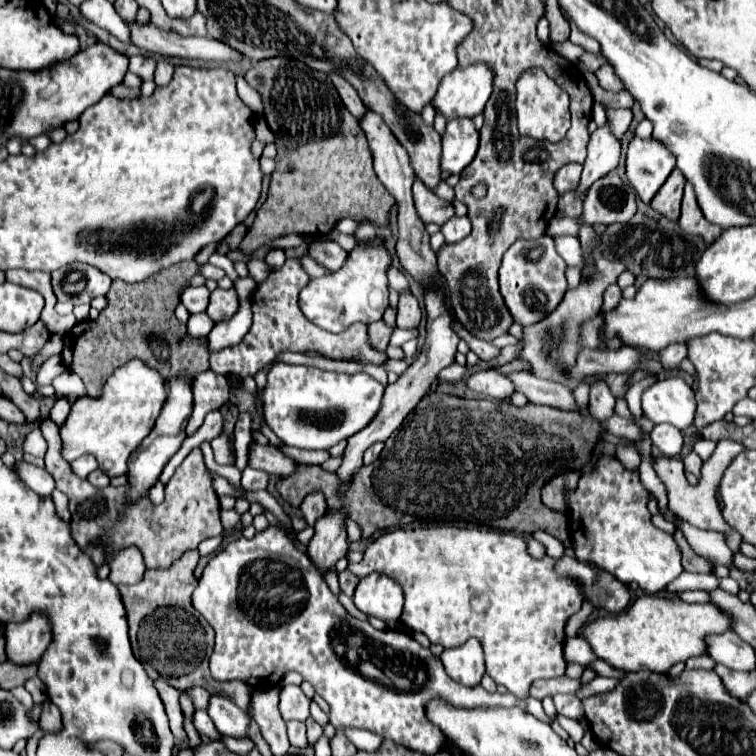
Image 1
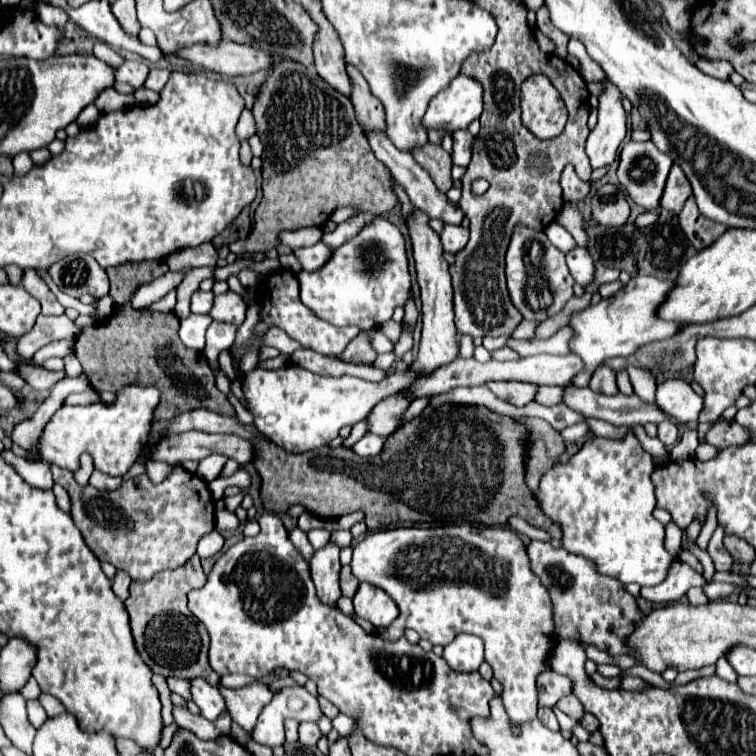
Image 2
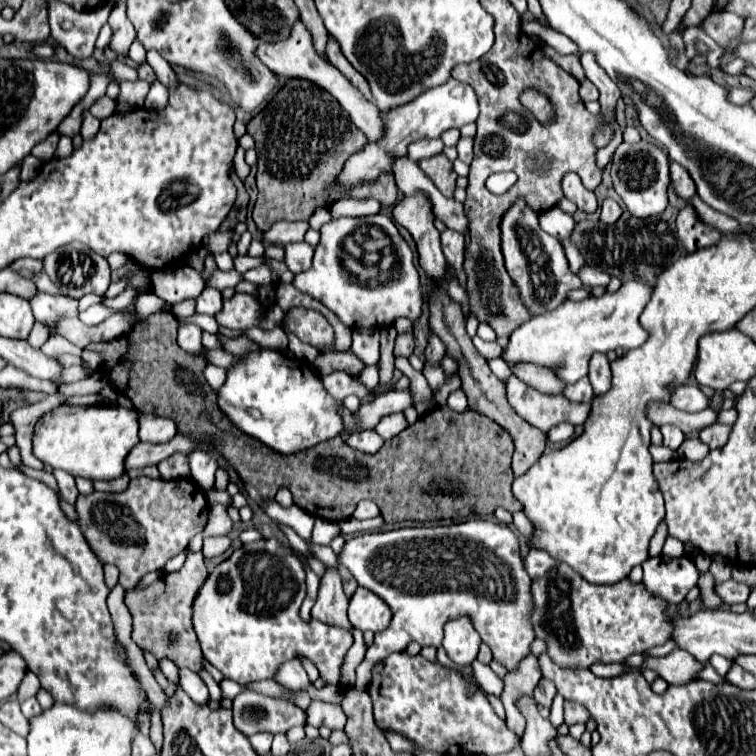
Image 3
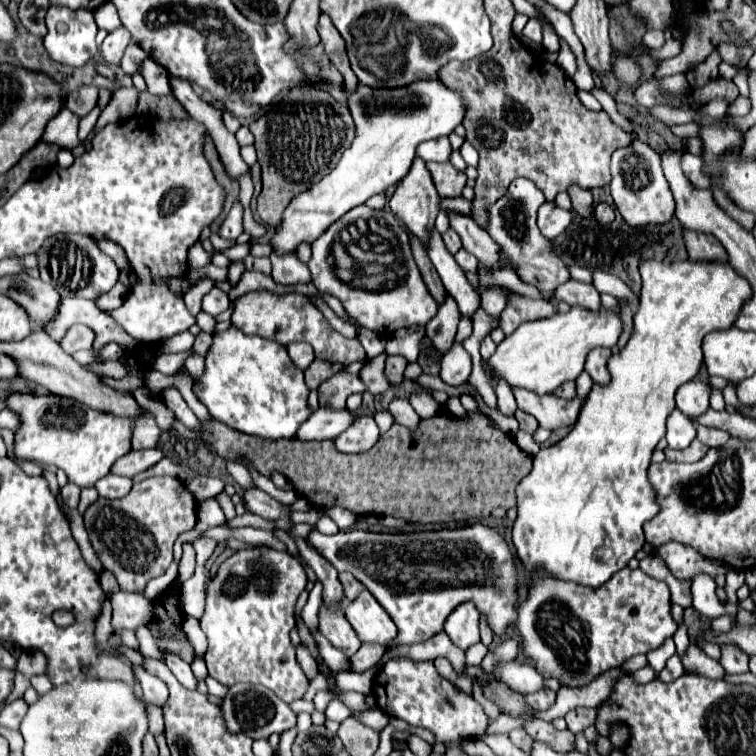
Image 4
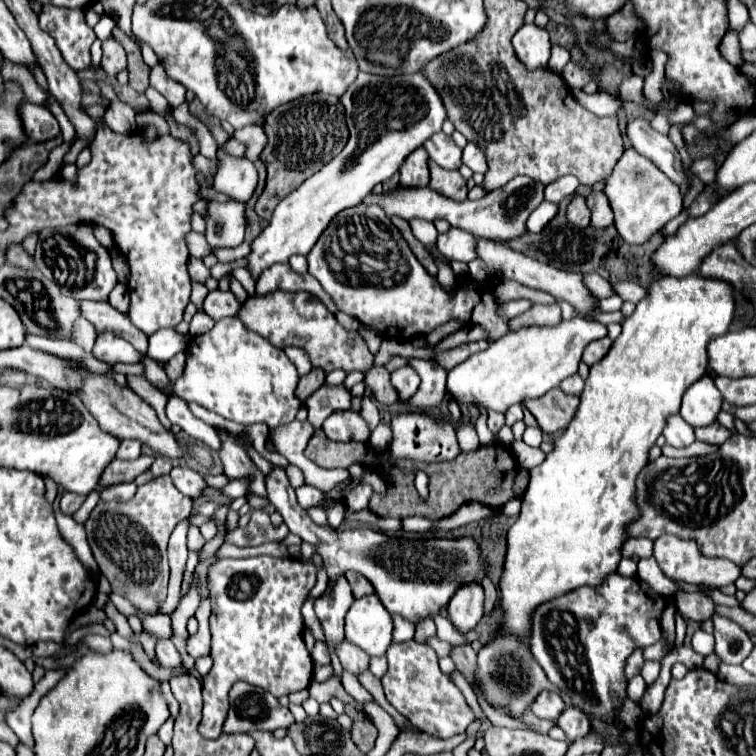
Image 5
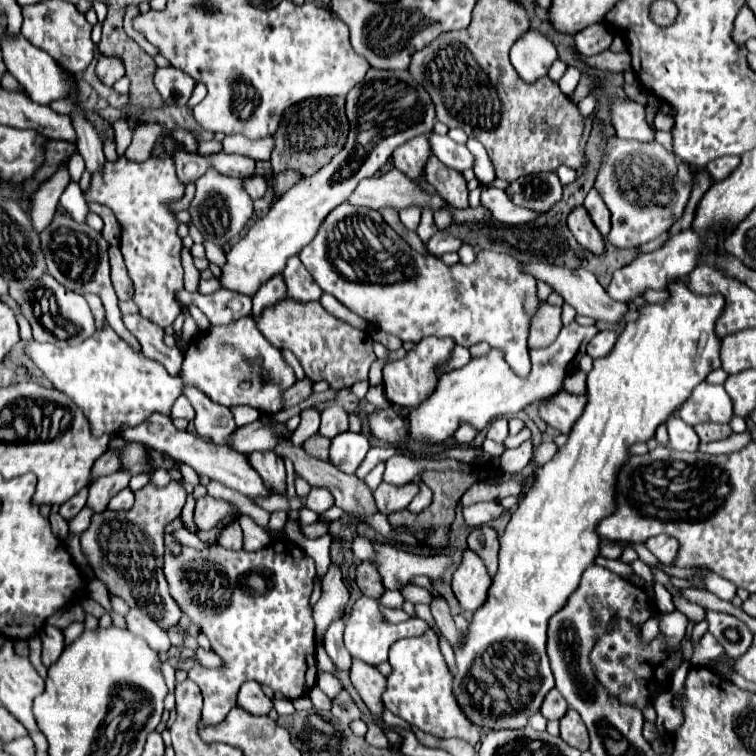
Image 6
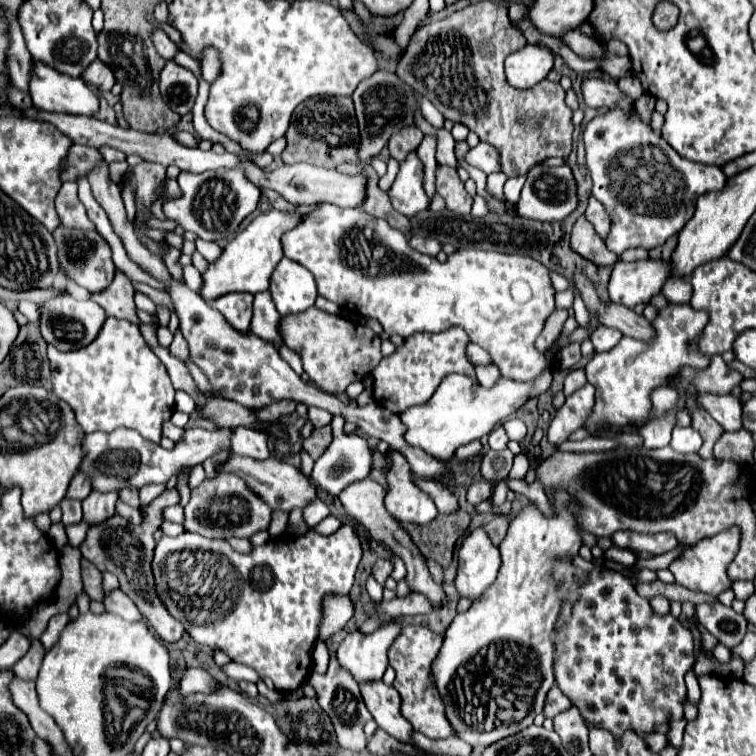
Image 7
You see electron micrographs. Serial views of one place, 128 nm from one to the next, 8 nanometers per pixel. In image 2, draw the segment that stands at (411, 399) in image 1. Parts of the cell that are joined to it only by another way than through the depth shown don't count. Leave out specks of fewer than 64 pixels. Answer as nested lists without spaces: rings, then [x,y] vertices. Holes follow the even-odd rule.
[[[414,208],[410,212],[406,224],[412,240],[412,250],[414,250],[414,266],[416,266],[416,278],[420,284],[422,292],[422,342],[420,342],[420,352],[412,364],[412,370],[428,374],[436,370],[438,366],[444,366],[452,362],[458,356],[458,336],[456,336],[456,326],[454,326],[454,310],[452,310],[452,276],[448,270],[448,262],[444,260],[444,250],[440,244],[440,236],[430,228],[428,216]],[[402,392],[380,400],[380,404],[376,404],[376,408],[370,414],[370,432],[384,436],[384,438],[390,436],[396,430],[398,418],[402,416],[402,412],[406,410],[408,404],[410,404],[410,400],[404,398]]]

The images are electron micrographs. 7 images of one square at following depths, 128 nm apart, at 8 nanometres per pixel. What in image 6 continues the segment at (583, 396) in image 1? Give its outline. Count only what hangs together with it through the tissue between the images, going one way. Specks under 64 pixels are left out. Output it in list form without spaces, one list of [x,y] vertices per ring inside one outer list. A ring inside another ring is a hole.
[[[576,322],[564,326],[558,338],[548,348],[530,350],[532,372],[528,378],[518,378],[508,368],[502,354],[494,350],[490,350],[490,354],[484,358],[472,358],[464,368],[444,374],[434,394],[424,404],[414,408],[408,416],[408,430],[412,440],[436,446],[452,438],[464,422],[468,422],[480,432],[496,418],[518,416],[518,412],[522,412],[528,404],[554,396],[562,388],[564,376],[578,366],[580,356],[584,356],[586,352],[586,344],[594,338],[596,332],[598,330],[594,326],[580,326]]]

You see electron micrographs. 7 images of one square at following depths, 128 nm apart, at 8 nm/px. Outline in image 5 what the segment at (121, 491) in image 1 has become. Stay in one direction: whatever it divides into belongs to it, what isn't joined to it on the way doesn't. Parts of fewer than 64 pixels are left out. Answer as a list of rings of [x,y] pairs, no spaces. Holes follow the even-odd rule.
[[[158,476],[138,486],[130,502],[98,502],[86,520],[88,544],[100,572],[110,582],[112,592],[128,598],[136,610],[150,616],[158,614],[158,596],[162,596],[158,582],[168,582],[166,544],[174,526],[190,512],[192,500],[172,484],[170,476]]]

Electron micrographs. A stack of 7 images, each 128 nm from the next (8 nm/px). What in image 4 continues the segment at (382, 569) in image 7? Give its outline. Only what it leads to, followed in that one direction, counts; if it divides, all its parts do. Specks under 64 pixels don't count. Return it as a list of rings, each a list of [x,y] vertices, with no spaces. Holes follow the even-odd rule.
[[[342,572],[340,574],[340,582],[344,586],[344,592],[346,592],[346,602],[352,602],[354,598],[358,598],[358,594],[364,590],[364,584],[360,584],[352,574],[348,572]]]

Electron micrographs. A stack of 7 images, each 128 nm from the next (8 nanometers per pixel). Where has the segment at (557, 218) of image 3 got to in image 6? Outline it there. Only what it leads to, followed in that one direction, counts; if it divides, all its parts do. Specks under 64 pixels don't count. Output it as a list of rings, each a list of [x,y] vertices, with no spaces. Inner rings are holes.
[[[480,186],[480,190],[482,190],[482,206],[498,222],[520,224],[520,222],[530,222],[538,216],[536,212],[528,212],[526,208],[518,208],[516,204],[512,204],[512,200],[506,196],[504,190],[492,186]]]

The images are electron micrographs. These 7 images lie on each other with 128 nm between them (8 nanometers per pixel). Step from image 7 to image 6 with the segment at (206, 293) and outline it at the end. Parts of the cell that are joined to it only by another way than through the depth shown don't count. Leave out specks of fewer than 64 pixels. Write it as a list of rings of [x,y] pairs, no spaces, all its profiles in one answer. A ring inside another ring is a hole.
[[[370,68],[366,72],[366,78],[360,84],[356,84],[356,88],[352,88],[348,92],[348,96],[346,96],[346,116],[350,120],[350,134],[348,134],[344,150],[340,150],[330,160],[330,164],[326,164],[318,174],[314,174],[310,178],[304,178],[304,182],[296,184],[290,192],[280,196],[276,200],[276,204],[270,208],[270,212],[266,216],[262,216],[248,230],[248,234],[242,240],[232,244],[230,252],[226,254],[226,264],[222,266],[222,274],[218,276],[218,282],[222,284],[222,288],[254,296],[254,292],[264,282],[268,282],[272,276],[278,276],[284,270],[286,260],[290,256],[298,254],[300,248],[304,248],[316,236],[322,220],[336,206],[346,202],[346,198],[352,194],[352,190],[356,188],[356,184],[362,178],[374,176],[374,172],[378,172],[390,160],[394,148],[398,148],[400,144],[408,142],[414,136],[420,136],[420,134],[426,134],[426,132],[432,130],[432,126],[434,126],[434,104],[432,104],[428,92],[424,88],[420,88],[420,84],[416,84],[416,80],[412,80],[412,76],[406,70],[376,70],[376,68]]]

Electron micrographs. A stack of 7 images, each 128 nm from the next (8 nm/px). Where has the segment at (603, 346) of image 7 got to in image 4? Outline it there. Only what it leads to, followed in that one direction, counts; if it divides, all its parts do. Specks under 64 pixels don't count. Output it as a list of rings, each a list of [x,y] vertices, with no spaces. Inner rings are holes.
[[[594,348],[588,356],[586,356],[586,372],[592,376],[592,380],[596,384],[606,384],[610,380],[608,370],[606,370],[606,362],[610,358],[610,348]]]

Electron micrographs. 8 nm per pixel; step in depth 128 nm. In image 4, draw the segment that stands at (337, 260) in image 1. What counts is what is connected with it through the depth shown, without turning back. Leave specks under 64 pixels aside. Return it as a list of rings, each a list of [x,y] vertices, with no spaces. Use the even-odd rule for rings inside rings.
[[[270,254],[270,260],[272,260],[272,280],[276,284],[294,286],[294,284],[310,284],[312,282],[308,266],[300,264],[300,260],[296,260],[296,254],[292,254],[292,256]]]

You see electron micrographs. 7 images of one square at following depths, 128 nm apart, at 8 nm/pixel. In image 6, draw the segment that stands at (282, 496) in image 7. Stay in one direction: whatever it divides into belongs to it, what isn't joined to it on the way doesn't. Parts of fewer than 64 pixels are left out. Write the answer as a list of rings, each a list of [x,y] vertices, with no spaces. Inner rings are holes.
[[[152,416],[152,420],[146,420],[144,424],[138,424],[136,428],[124,428],[124,432],[120,436],[124,436],[126,440],[144,440],[144,444],[148,444],[148,448],[152,448],[154,452],[162,452],[162,454],[166,452],[170,458],[190,464],[198,474],[206,474],[208,478],[218,480],[218,482],[226,484],[228,488],[234,488],[234,490],[246,494],[252,500],[268,498],[268,496],[274,494],[266,486],[262,476],[250,466],[250,462],[244,454],[234,452],[226,446],[224,448],[216,446],[212,440],[204,440],[204,438],[200,438],[200,436],[188,432],[188,430],[174,428],[174,424],[168,416]]]

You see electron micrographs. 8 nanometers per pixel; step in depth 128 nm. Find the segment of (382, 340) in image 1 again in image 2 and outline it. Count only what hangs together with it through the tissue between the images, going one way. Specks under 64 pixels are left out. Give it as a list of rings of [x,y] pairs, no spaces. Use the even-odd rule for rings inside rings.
[[[360,332],[350,344],[348,348],[342,352],[340,356],[344,362],[352,362],[352,364],[364,364],[370,366],[376,360],[376,352],[370,348],[368,336],[364,332]]]

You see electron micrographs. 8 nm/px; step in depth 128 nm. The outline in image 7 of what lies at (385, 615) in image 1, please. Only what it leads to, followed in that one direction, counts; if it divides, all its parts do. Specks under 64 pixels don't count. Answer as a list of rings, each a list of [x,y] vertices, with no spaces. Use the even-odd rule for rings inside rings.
[[[386,624],[368,636],[352,632],[338,646],[338,664],[350,672],[358,684],[380,682],[388,668],[386,652],[398,634],[400,626],[394,624]]]

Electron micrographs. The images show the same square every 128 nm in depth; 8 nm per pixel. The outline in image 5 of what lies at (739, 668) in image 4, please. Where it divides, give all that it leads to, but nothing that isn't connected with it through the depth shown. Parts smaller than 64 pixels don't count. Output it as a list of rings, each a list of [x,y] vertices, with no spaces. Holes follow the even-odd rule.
[[[714,614],[714,638],[716,638],[716,654],[726,664],[742,664],[742,660],[752,652],[754,644],[750,636],[730,618]]]

